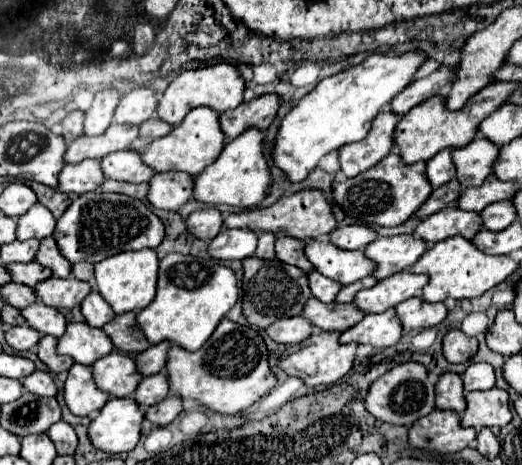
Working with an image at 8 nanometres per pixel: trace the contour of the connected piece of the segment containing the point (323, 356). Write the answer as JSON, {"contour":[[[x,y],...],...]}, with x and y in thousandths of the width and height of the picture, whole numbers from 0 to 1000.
{"contour":[[[605,712],[598,716],[586,733],[579,733],[567,751],[556,751],[552,763],[544,763],[533,776],[533,789],[559,811],[571,811],[582,819],[586,832],[609,832],[609,828],[640,828],[651,819],[678,781],[678,759],[682,759],[682,738],[651,742],[648,738],[651,716],[628,716],[628,712]]]}

